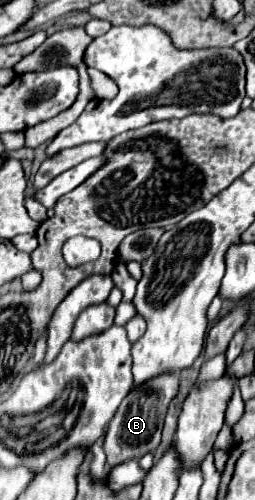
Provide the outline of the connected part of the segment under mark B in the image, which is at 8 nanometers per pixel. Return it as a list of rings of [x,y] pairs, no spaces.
[[[157,376],[155,380],[149,380],[147,384],[141,384],[139,388],[133,388],[125,400],[121,402],[121,406],[117,408],[115,416],[109,422],[107,434],[105,434],[105,442],[103,442],[103,450],[107,454],[107,468],[115,468],[127,460],[133,458],[141,458],[147,452],[153,452],[159,442],[161,442],[161,428],[163,428],[163,420],[167,414],[167,406],[169,402],[177,396],[177,382],[179,376]]]

